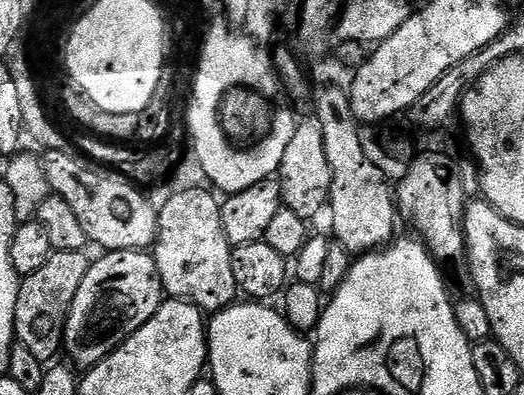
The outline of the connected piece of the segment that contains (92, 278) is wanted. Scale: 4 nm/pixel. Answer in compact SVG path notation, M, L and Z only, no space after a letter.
M119 250L101 254L90 263L87 278L83 278L79 294L75 294L75 302L71 302L65 323L64 355L69 355L68 359L78 369L94 368L127 337L135 334L139 326L147 323L161 309L162 303L159 270L148 251Z

